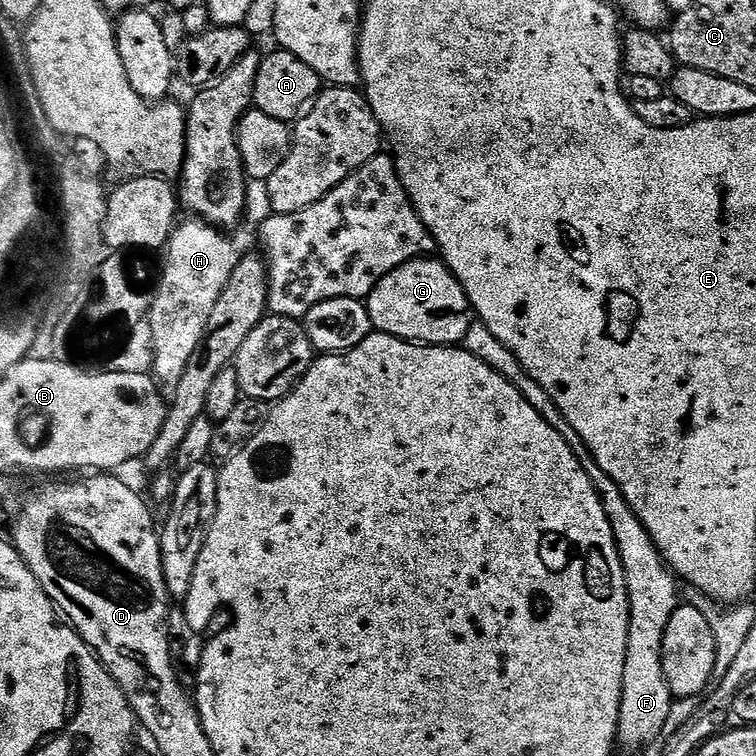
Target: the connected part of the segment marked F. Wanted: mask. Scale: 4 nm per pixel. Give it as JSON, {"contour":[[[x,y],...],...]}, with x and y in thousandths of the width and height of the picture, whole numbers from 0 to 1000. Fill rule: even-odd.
{"contour":[[[634,426],[624,427],[616,447],[611,451],[611,459],[622,468],[627,468],[627,474],[643,479],[643,484],[664,495],[664,500],[673,503],[693,522],[696,532],[701,532],[701,537],[706,537],[706,542],[712,542],[712,548],[717,548],[717,553],[722,553],[722,558],[728,558],[728,563],[733,563],[733,569],[738,569],[738,574],[749,579],[754,595],[759,595],[759,606],[765,606],[770,622],[780,627],[780,638],[786,638],[786,648],[794,655],[796,675],[802,675],[802,685],[807,690],[807,701],[817,722],[817,738],[823,743],[831,782],[828,886],[823,886],[823,929],[817,939],[815,976],[819,988],[852,989],[861,979],[868,979],[877,971],[878,962],[889,947],[892,922],[881,902],[881,892],[876,892],[876,844],[881,839],[881,827],[886,824],[886,812],[892,812],[897,803],[896,763],[878,745],[870,722],[865,722],[844,680],[839,680],[828,659],[823,659],[823,648],[817,648],[812,632],[807,632],[807,627],[802,627],[802,622],[796,622],[791,611],[786,611],[780,595],[770,585],[770,579],[765,579],[759,563],[749,558],[738,537],[733,537],[728,521],[722,521],[722,516],[717,516],[717,511],[712,511],[706,500],[701,500],[701,495],[688,483],[685,474],[680,474],[680,468],[669,463],[669,458],[664,458],[664,452],[653,447],[653,442],[648,442],[642,429]]]}

